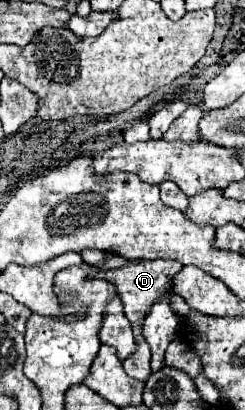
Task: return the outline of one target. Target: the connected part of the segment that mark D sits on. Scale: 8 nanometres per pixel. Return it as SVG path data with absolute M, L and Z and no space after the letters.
M155 259L155 261L129 261L127 265L119 267L119 269L109 269L103 271L103 279L111 281L117 287L119 297L123 299L123 307L125 307L125 317L131 323L139 323L147 317L149 309L153 303L157 303L163 295L167 295L173 287L173 279L175 275L183 269L183 265L179 261L165 261L165 259Z

